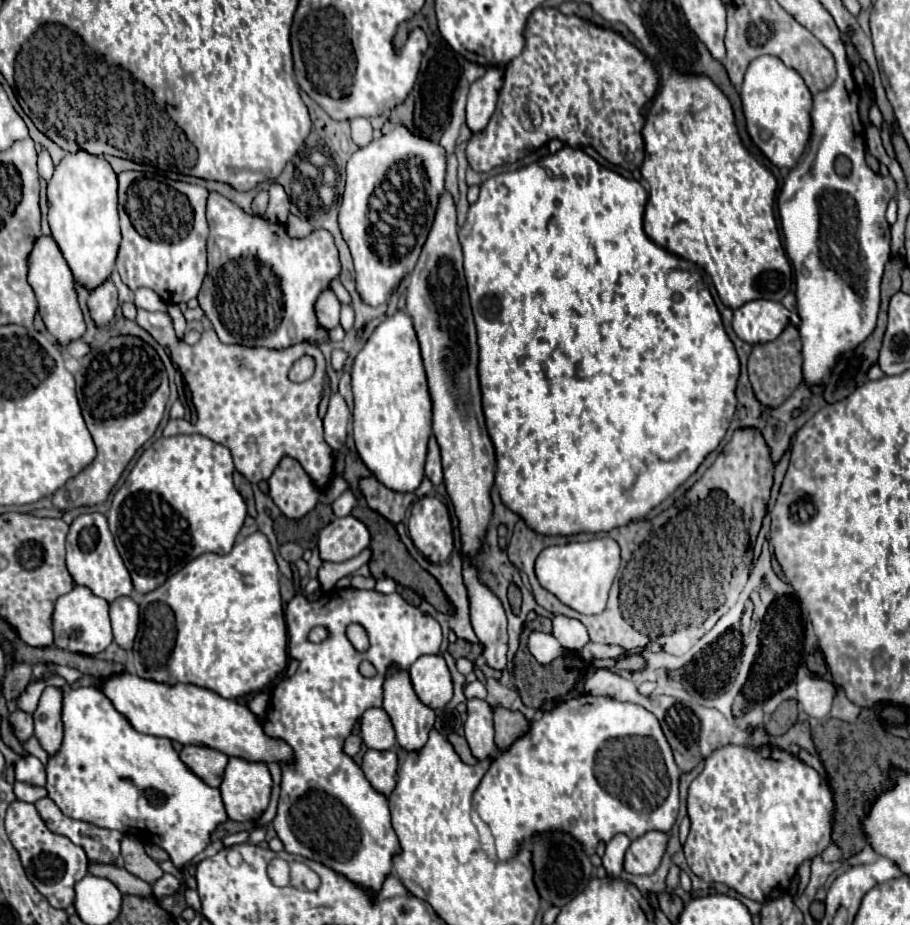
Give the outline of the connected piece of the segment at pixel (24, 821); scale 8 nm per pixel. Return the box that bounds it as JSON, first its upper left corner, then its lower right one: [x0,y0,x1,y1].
[5,800,89,908]

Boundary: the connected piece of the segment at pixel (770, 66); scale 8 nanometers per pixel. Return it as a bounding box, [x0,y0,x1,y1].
[741,56,813,168]

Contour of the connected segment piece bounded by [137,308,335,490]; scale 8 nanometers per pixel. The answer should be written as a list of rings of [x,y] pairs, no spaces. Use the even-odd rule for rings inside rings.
[[[137,310],[137,324],[145,328],[159,344],[171,348],[173,352],[173,364],[181,370],[189,390],[191,390],[191,400],[197,410],[197,422],[182,419],[170,419],[163,430],[163,436],[175,436],[175,434],[201,434],[207,436],[209,440],[223,444],[231,450],[235,468],[251,482],[259,484],[261,480],[269,480],[281,458],[289,456],[295,458],[311,482],[315,484],[317,490],[327,490],[331,484],[333,476],[333,450],[323,438],[323,424],[319,418],[319,402],[323,398],[323,376],[325,376],[325,358],[323,352],[309,340],[297,342],[289,348],[273,350],[273,348],[251,348],[251,346],[239,346],[239,344],[223,344],[215,330],[205,330],[201,334],[201,340],[193,346],[185,344],[183,340],[175,338],[173,324],[165,312],[149,312],[149,310]],[[303,354],[311,354],[317,362],[315,374],[301,382],[295,384],[287,378],[287,372],[295,360],[299,360]]]

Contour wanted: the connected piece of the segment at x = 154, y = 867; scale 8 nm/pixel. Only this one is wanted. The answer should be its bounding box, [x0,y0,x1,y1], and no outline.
[121,836,163,886]

